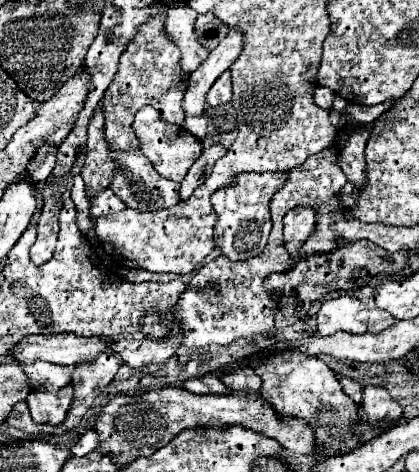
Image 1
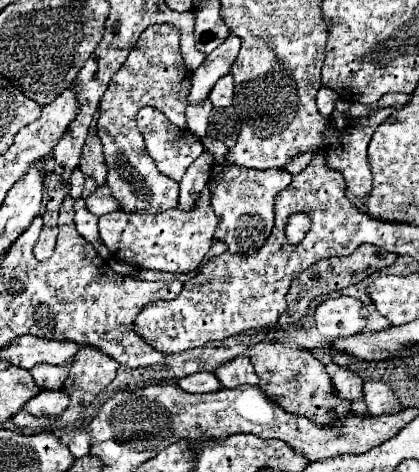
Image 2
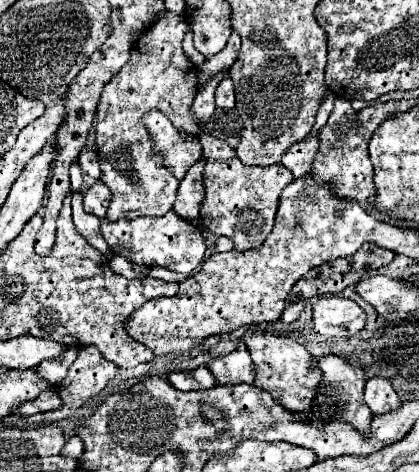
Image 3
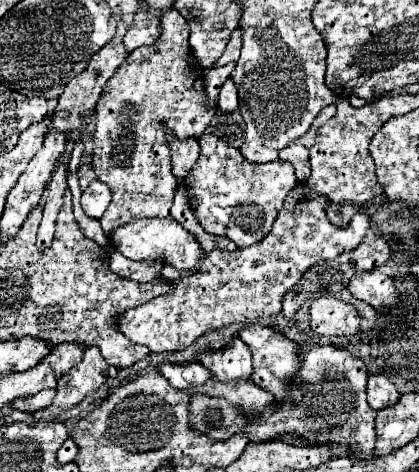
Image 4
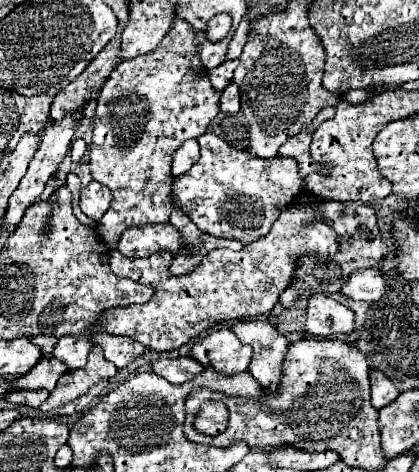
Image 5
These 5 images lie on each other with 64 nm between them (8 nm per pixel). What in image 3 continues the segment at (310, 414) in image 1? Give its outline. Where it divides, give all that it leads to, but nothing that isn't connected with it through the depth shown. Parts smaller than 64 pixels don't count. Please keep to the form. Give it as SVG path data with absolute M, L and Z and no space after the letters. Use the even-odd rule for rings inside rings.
M248 332L244 336L244 342L256 368L254 384L270 392L272 398L290 412L314 412L314 402L322 384L322 372L320 368L316 368L314 356L302 344L284 336Z

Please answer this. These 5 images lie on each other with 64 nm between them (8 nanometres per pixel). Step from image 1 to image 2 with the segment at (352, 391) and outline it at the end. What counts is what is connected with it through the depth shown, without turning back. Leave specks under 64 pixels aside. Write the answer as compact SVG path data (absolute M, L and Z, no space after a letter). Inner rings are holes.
M334 362L326 364L326 370L332 376L332 384L334 384L334 388L338 388L340 396L344 396L346 400L352 402L352 414L364 416L366 408L364 408L364 400L362 400L362 378Z

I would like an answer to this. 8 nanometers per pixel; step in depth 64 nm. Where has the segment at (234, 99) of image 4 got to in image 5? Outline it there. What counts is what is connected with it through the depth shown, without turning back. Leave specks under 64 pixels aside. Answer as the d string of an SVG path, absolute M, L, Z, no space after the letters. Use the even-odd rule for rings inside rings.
M234 82L224 88L222 98L220 98L220 108L228 114L236 114L240 110L240 96L238 96L238 88Z

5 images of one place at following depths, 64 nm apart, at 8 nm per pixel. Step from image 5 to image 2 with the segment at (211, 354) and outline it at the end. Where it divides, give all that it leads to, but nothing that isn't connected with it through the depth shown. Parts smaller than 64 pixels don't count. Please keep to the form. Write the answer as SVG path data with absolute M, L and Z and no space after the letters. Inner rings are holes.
M246 354L238 356L232 362L222 364L220 368L216 368L216 378L222 382L224 388L238 388L242 384L258 384L258 376L254 374L254 368L248 360Z

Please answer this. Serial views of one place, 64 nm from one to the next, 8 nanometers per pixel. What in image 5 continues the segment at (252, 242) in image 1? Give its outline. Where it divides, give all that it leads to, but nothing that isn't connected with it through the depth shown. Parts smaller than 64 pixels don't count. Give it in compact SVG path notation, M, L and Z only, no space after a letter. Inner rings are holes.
M202 134L198 138L198 144L200 144L200 160L184 176L174 178L174 184L172 184L174 204L178 204L182 212L188 214L190 220L202 232L212 236L232 238L246 246L262 238L264 234L268 234L278 214L290 204L292 196L296 196L302 190L302 178L298 176L296 162L292 158L282 158L282 156L276 156L272 160L260 160L260 158L248 156L246 150L232 148L216 134Z

